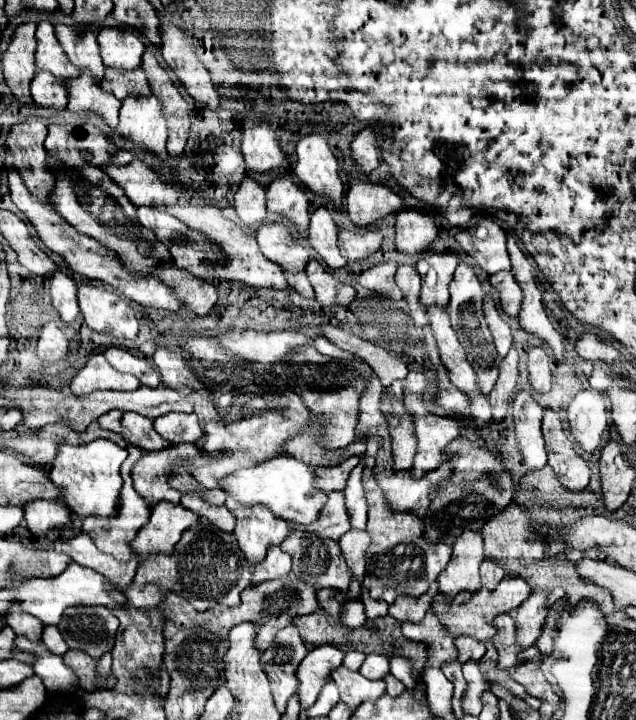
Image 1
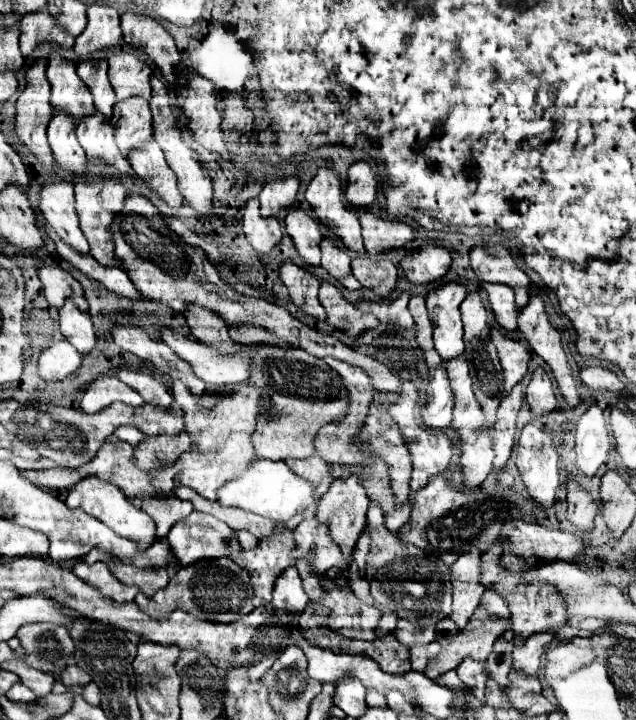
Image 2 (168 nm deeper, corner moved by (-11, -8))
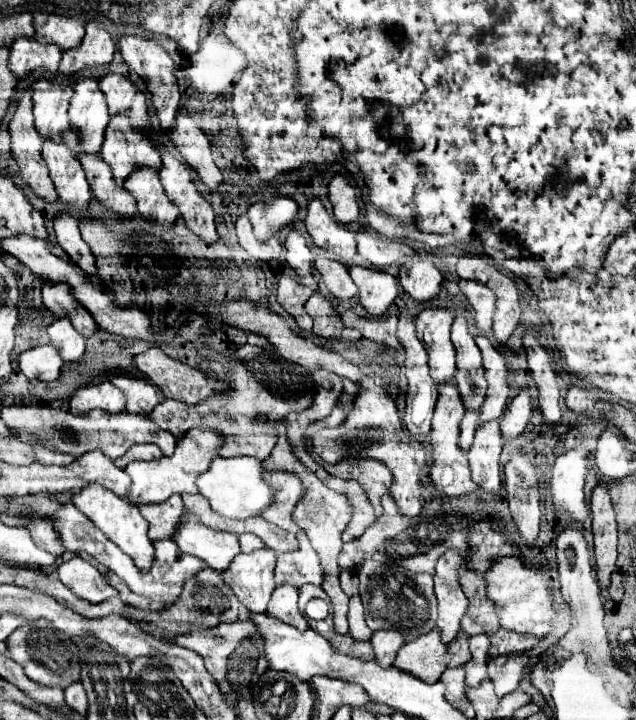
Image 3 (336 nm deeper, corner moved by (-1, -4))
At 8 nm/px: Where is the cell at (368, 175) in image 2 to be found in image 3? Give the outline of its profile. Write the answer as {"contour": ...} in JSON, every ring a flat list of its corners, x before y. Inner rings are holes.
{"contour":[[336,175,328,185,328,199,332,203,332,211,338,223,354,223,360,215,356,189,348,183,346,177]]}

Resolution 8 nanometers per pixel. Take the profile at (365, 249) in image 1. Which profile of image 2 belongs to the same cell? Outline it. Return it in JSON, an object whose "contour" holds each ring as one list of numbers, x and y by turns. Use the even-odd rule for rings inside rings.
{"contour":[[352,259,352,273,362,283,362,287,374,289,378,295,386,297,396,287,398,271,388,259]]}

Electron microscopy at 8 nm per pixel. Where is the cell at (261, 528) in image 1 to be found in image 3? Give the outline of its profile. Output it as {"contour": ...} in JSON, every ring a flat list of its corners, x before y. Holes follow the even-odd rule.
{"contour":[[270,549,234,557,228,571,222,573,224,583,234,591,240,603,254,613,266,613,268,599,276,589,274,583,276,553]]}

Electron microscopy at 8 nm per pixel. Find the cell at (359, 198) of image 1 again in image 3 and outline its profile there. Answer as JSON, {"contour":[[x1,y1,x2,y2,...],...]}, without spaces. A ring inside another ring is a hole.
{"contour":[[356,231,358,239,358,253,374,267,374,269,386,269,394,265,402,255,412,255,414,249,406,243,384,239,372,231]]}

